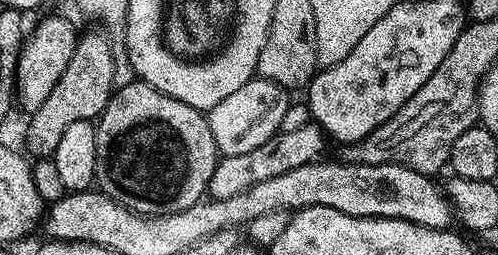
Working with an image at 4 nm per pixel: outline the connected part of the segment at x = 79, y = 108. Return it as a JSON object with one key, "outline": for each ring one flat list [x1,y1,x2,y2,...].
{"outline":[[93,31,82,34,71,53,71,61,67,61,67,69,63,69,63,77,59,77,55,89,51,89,51,97,28,116,28,150,33,150,37,157,52,156,63,132,72,123,96,120,115,90,118,66,118,60,113,60,113,47,107,36,96,35]]}

